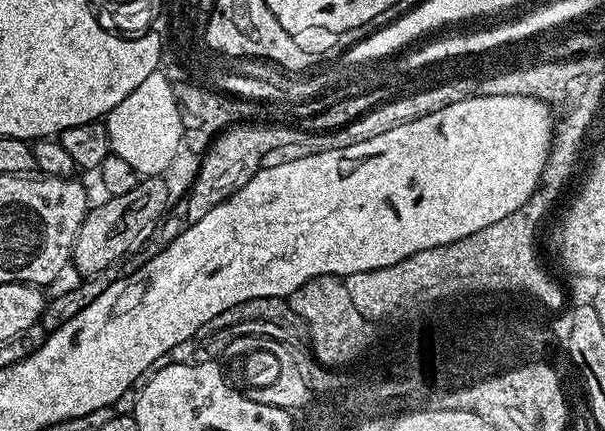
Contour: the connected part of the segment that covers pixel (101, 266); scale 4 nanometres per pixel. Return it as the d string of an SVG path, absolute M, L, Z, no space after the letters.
M162 175L140 179L139 185L129 190L129 194L111 196L104 205L88 211L87 217L81 222L81 230L77 230L75 244L71 247L72 261L83 278L95 278L98 272L113 267L126 252L150 241L168 211L167 184L163 179Z

